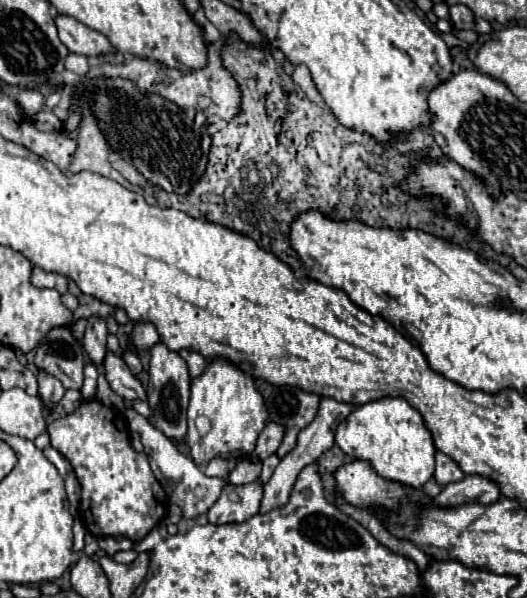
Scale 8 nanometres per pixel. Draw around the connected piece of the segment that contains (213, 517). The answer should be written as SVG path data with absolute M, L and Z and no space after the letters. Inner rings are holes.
M259 481L249 487L225 487L217 503L207 511L209 523L241 523L259 513L263 485Z

